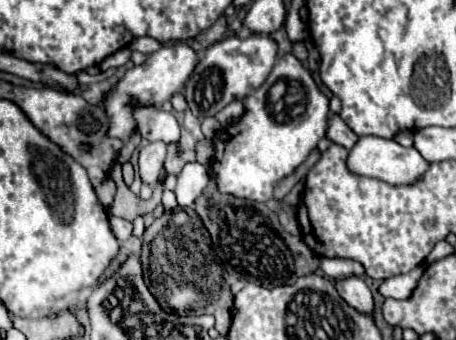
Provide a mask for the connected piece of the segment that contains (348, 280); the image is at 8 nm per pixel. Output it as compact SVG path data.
M350 275L350 277L344 277L344 279L336 279L334 285L348 305L352 305L354 309L358 309L362 313L372 313L372 309L374 309L372 293L360 277Z

